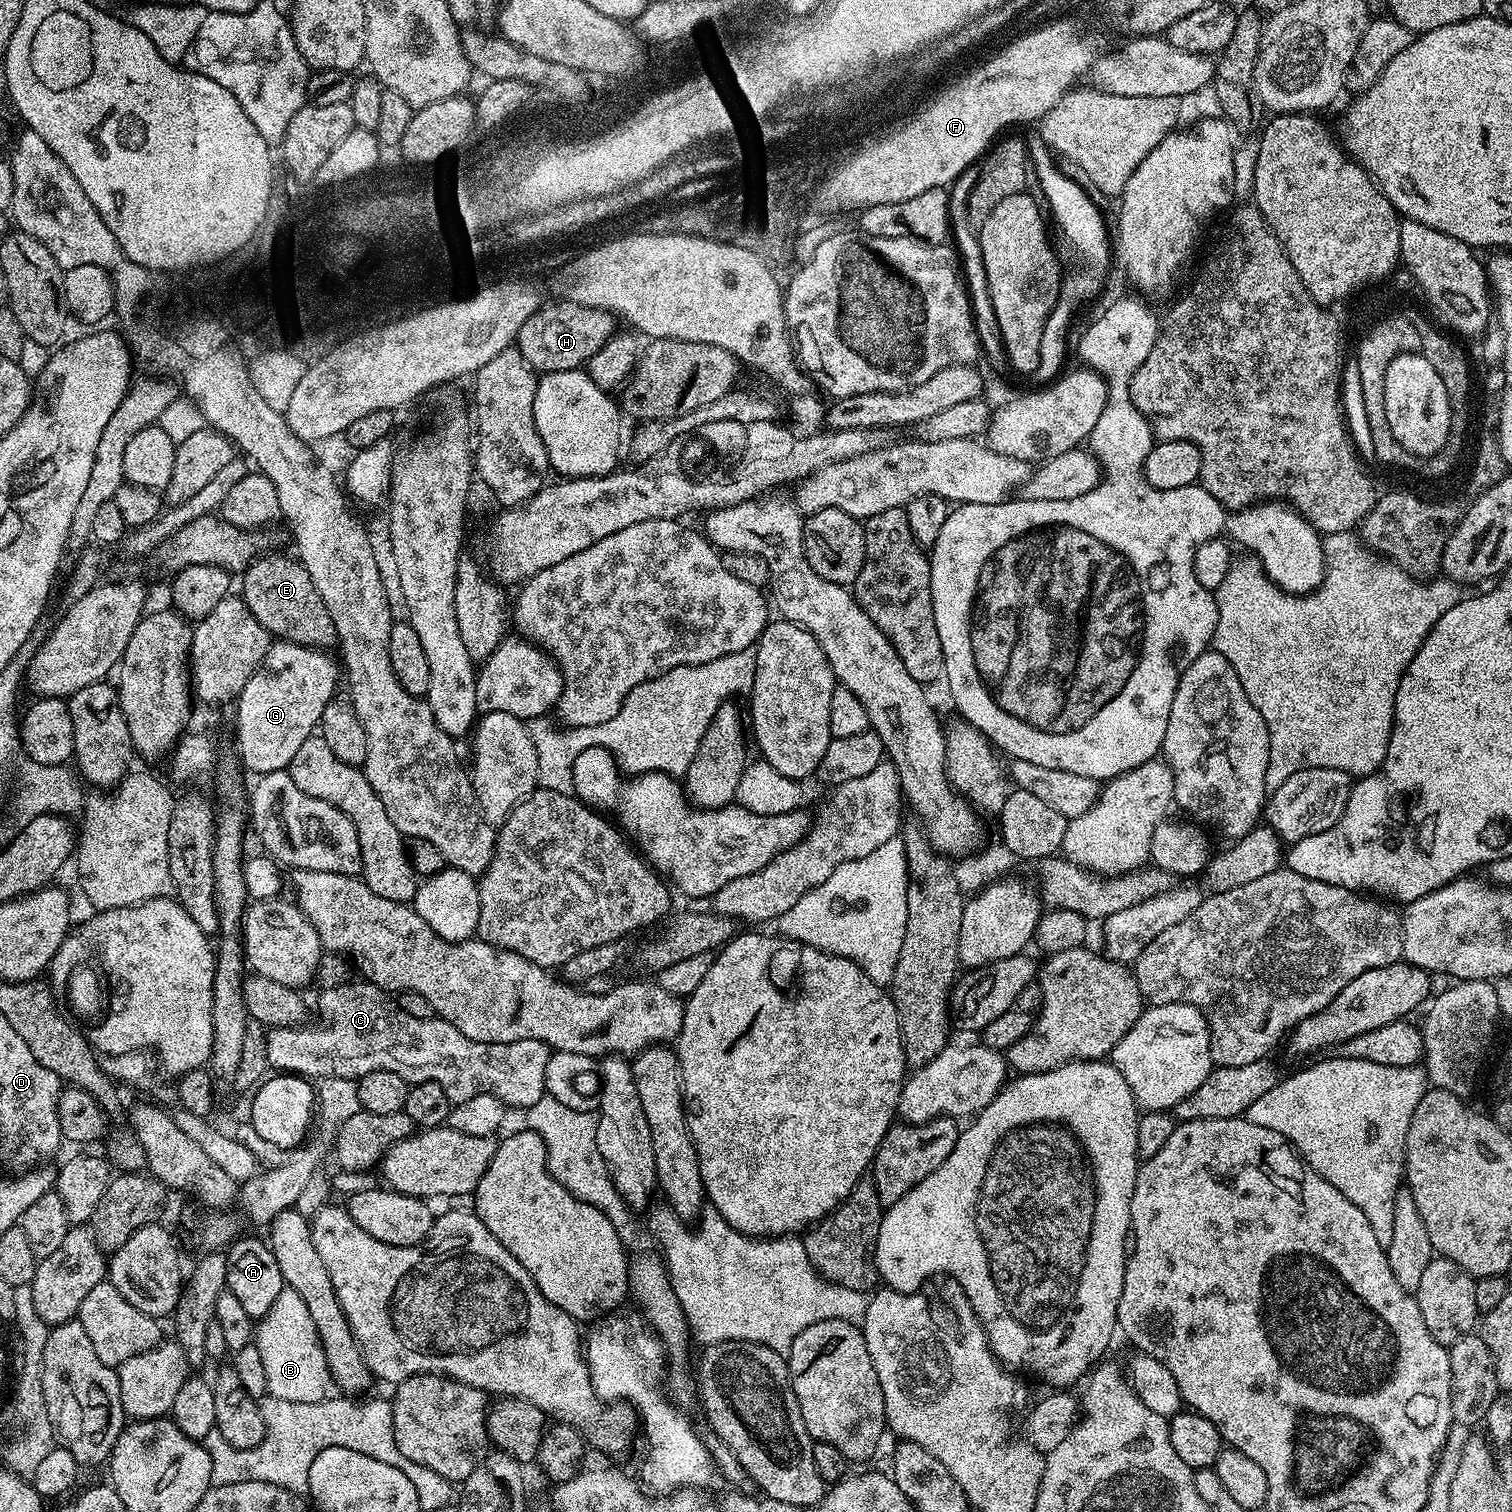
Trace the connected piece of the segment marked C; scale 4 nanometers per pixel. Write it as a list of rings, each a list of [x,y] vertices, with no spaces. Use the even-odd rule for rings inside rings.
[[[352,978],[347,983],[338,986],[330,986],[323,989],[319,993],[320,996],[320,1021],[317,1024],[305,1022],[295,1028],[273,1028],[268,1032],[269,1036],[264,1040],[264,1056],[273,1064],[273,1069],[279,1070],[284,1074],[295,1074],[305,1078],[342,1078],[343,1080],[357,1081],[366,1074],[374,1074],[374,1070],[390,1070],[390,1074],[398,1074],[398,1078],[408,1081],[409,1085],[421,1084],[422,1082],[438,1082],[438,1086],[442,1086],[442,1090],[446,1090],[446,1098],[451,1100],[453,1104],[461,1104],[470,1098],[474,1098],[474,1094],[494,1094],[494,1098],[498,1098],[509,1109],[520,1108],[527,1110],[530,1106],[534,1106],[534,1102],[538,1102],[545,1096],[544,1083],[546,1082],[546,1062],[550,1055],[550,1049],[547,1044],[538,1042],[537,1040],[523,1040],[522,1042],[506,1042],[505,1044],[487,1044],[486,1042],[474,1042],[474,1038],[466,1038],[466,1034],[462,1034],[462,1030],[458,1030],[454,1026],[450,1026],[450,1022],[439,1018],[423,1020],[422,1018],[414,1018],[410,1014],[406,1014],[406,1010],[400,1008],[399,1003],[383,988],[369,984],[363,978]]]

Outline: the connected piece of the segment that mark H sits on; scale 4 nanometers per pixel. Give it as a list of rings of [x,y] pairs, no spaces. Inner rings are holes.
[[[561,299],[560,304],[545,303],[536,313],[531,314],[522,328],[518,330],[514,346],[520,351],[520,357],[524,363],[532,367],[533,372],[543,374],[545,372],[557,372],[558,370],[574,370],[584,368],[588,360],[596,351],[602,348],[603,344],[617,331],[618,320],[611,312],[601,308],[591,308],[575,304],[573,300]]]

